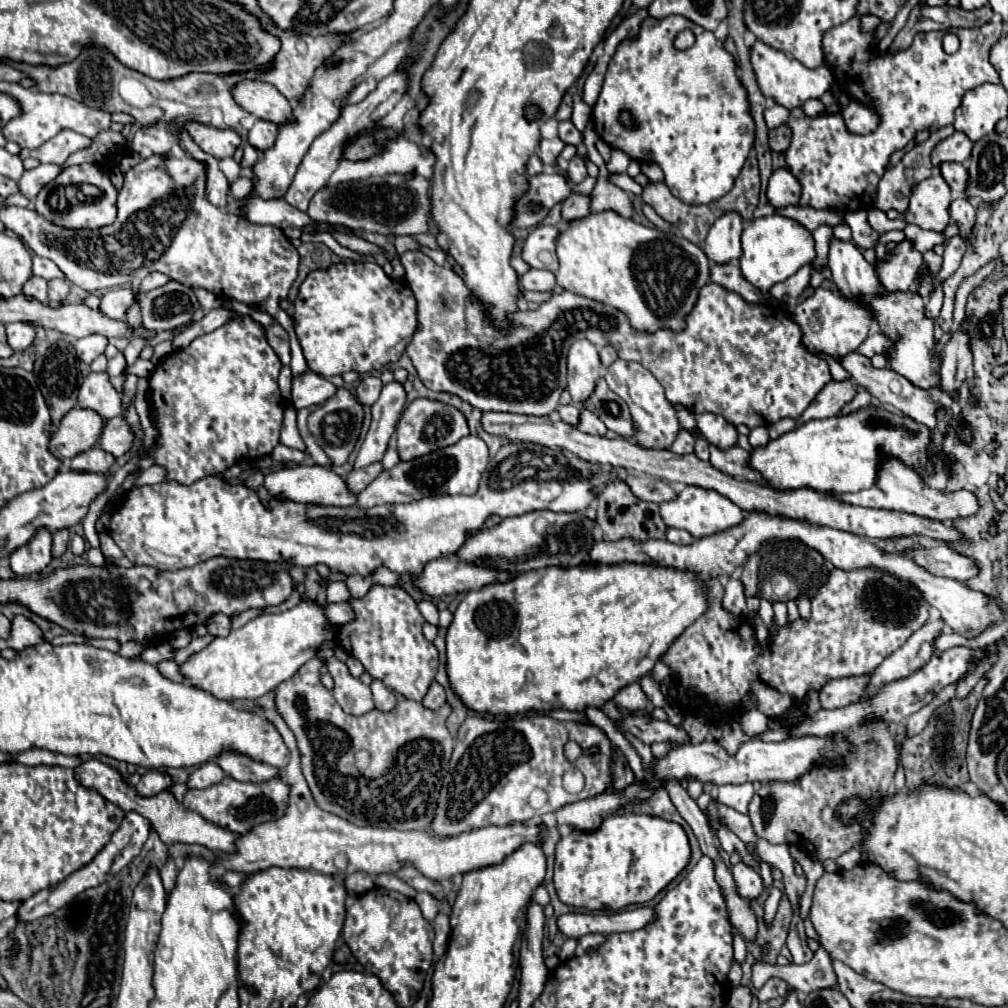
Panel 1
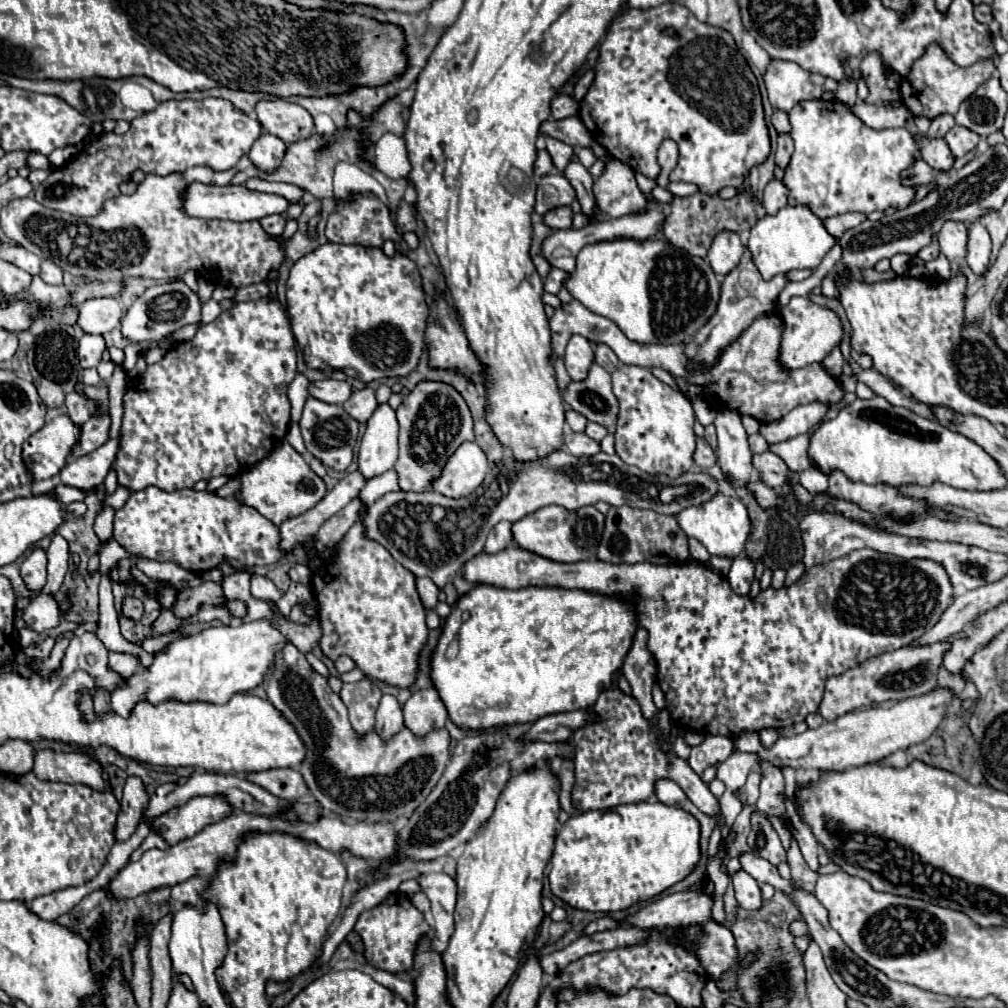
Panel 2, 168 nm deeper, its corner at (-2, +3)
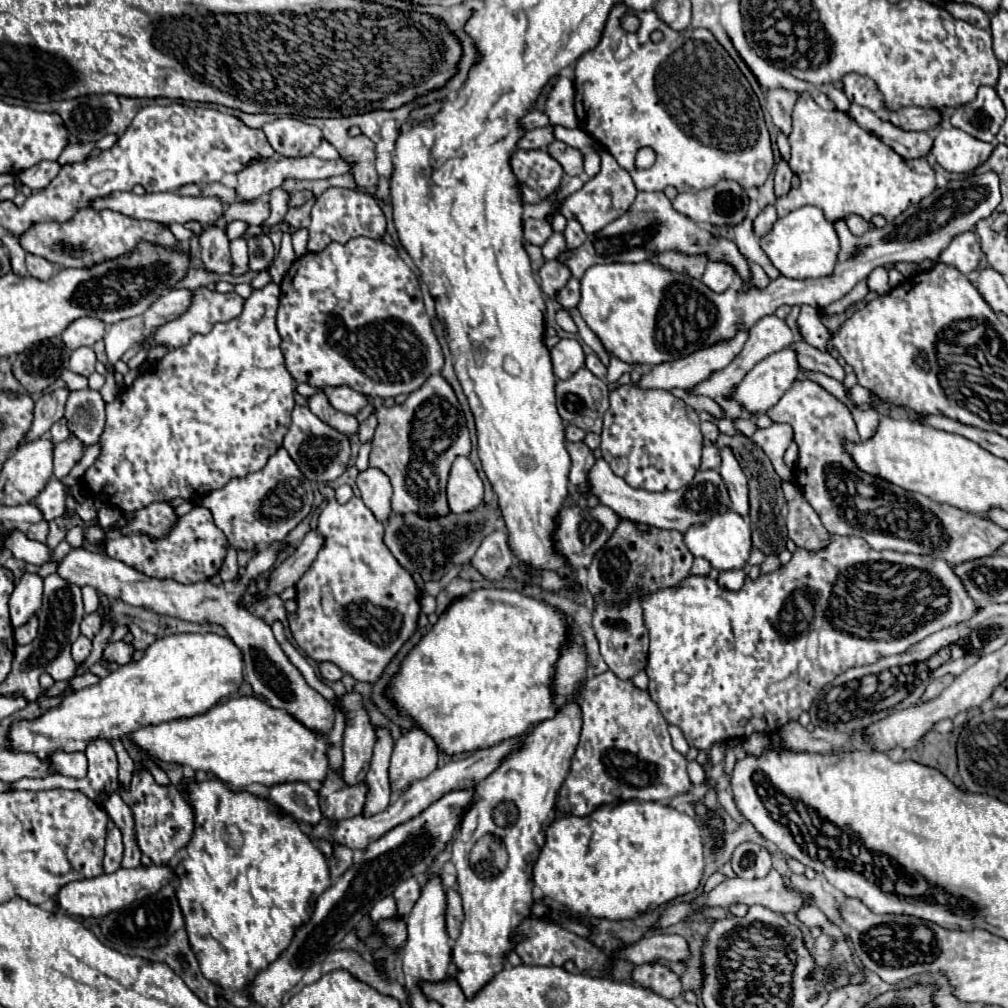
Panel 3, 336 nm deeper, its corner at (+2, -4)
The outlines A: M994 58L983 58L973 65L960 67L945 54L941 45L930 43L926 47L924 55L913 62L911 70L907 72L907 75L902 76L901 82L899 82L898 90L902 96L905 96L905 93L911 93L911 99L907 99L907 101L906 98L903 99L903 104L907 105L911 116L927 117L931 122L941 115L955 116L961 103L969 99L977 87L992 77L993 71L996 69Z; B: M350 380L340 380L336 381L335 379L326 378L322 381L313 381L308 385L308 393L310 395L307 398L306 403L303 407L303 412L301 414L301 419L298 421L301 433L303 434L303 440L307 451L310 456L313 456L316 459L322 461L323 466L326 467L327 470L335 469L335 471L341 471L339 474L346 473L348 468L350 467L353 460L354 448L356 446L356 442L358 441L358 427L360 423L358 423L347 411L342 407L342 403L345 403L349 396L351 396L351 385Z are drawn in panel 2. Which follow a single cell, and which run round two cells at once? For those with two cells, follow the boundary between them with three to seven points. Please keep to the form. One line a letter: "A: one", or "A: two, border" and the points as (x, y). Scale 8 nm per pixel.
A: one
B: two, border (310, 397), (326, 402), (341, 405)

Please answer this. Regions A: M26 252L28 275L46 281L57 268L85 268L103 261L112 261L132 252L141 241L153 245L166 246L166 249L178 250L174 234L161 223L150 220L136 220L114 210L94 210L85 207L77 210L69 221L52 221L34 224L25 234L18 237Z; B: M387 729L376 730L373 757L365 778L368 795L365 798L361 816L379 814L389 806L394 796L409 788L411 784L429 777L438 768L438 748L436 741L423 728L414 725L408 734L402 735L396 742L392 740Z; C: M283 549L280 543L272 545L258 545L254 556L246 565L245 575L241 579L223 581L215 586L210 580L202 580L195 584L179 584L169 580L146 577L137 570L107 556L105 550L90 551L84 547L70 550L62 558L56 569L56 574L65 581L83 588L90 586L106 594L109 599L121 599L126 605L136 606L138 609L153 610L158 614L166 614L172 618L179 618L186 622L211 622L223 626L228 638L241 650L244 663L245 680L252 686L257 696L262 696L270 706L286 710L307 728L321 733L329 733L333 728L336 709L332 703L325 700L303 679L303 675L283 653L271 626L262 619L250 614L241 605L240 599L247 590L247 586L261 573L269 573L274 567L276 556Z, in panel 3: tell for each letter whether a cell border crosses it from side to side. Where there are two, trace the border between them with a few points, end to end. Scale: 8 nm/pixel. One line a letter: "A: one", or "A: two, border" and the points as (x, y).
A: two, border (26, 253), (40, 255), (50, 261), (55, 267)
B: two, border (394, 742), (387, 768), (389, 788), (393, 797)
C: one

